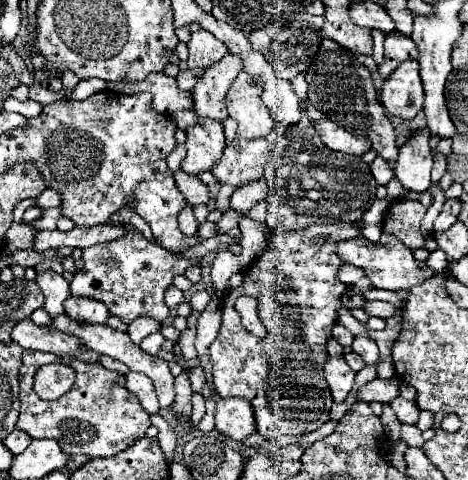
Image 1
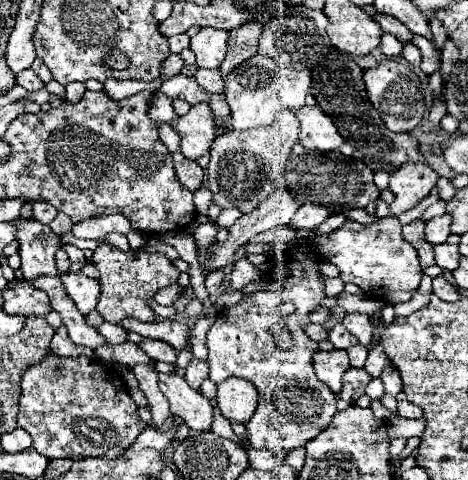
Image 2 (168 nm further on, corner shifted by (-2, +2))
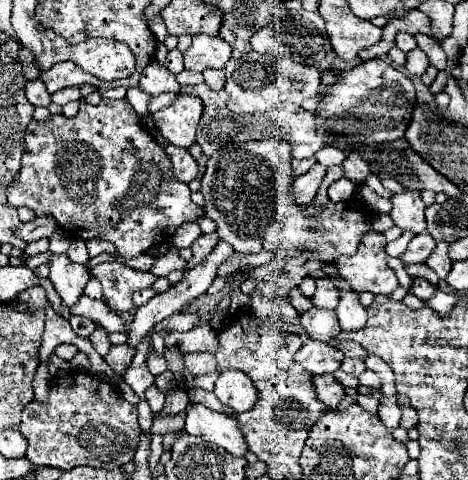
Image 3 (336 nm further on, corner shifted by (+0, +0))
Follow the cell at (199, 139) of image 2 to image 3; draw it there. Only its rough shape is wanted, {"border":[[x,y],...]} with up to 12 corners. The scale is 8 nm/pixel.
{"border":[[177,94],[153,114],[159,134],[179,148],[195,144],[201,98]]}

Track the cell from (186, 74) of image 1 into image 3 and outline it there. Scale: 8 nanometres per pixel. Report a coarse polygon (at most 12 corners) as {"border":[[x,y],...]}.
{"border":[[205,70],[205,82],[213,90],[225,86],[223,70]]}

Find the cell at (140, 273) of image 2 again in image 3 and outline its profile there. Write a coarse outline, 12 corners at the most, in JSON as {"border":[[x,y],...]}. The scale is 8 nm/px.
{"border":[[103,262],[89,274],[101,282],[107,306],[133,308],[131,294],[155,282],[151,272]]}

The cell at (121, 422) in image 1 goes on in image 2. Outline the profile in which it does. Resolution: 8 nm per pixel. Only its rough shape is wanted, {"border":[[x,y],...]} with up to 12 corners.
{"border":[[49,352],[17,424],[53,458],[117,458],[147,428],[117,370]]}

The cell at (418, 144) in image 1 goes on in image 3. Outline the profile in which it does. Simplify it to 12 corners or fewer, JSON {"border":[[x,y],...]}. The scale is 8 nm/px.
{"border":[[417,190],[393,194],[391,218],[403,232],[427,228]]}

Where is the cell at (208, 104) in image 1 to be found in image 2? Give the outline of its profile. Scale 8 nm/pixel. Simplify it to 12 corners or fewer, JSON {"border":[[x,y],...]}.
{"border":[[243,24],[229,32],[229,52],[219,66],[223,80],[257,54],[263,26]]}

